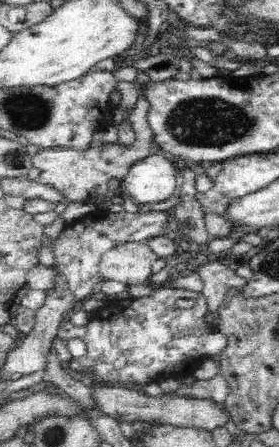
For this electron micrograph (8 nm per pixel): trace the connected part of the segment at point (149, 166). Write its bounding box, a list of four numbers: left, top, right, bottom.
[121,149,179,205]

